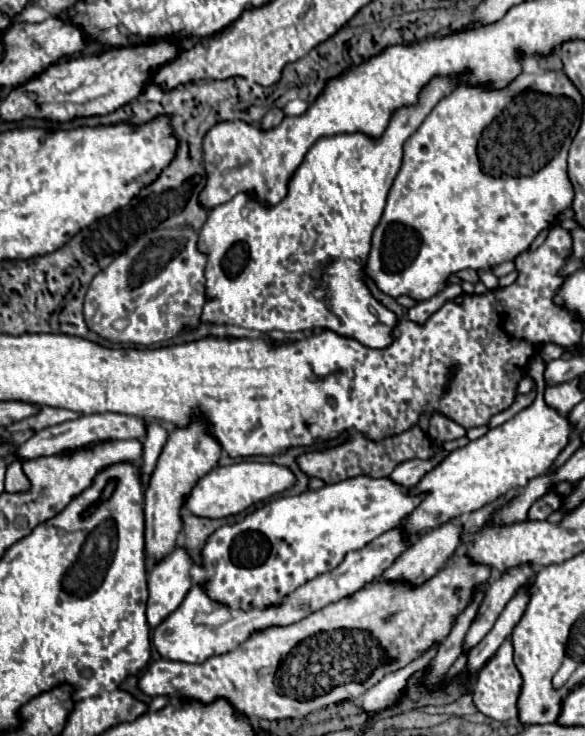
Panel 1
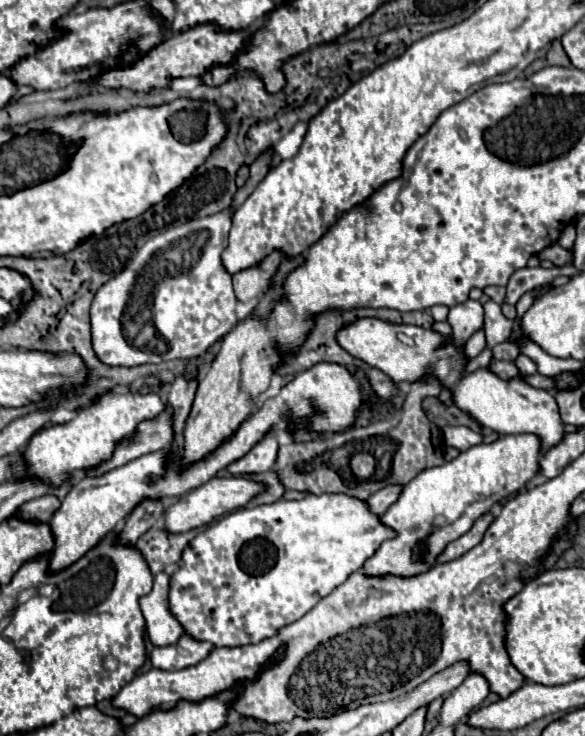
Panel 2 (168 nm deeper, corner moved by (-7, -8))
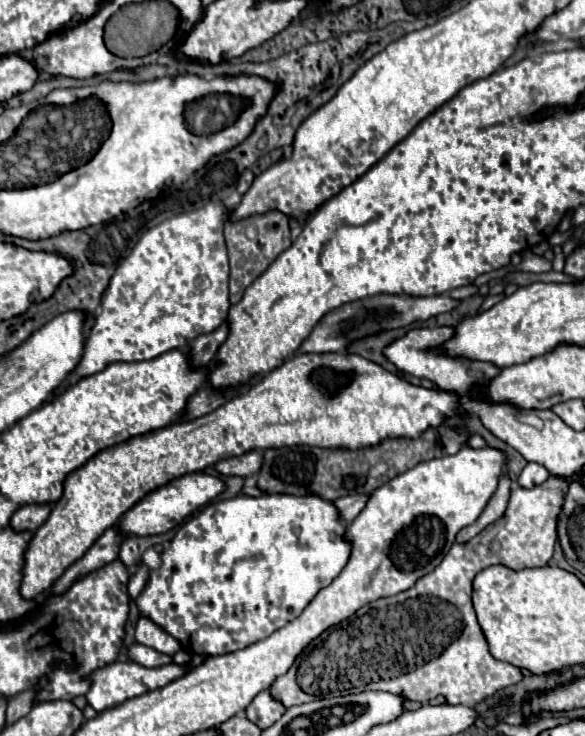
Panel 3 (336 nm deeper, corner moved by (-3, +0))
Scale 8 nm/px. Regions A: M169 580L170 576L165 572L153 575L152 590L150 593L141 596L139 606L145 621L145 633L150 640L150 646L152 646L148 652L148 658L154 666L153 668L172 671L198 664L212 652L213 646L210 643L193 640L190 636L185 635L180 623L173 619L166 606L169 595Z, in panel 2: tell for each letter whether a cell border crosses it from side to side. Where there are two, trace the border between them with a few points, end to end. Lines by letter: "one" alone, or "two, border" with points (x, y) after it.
A: two, border (183, 633), (176, 643), (152, 647)

